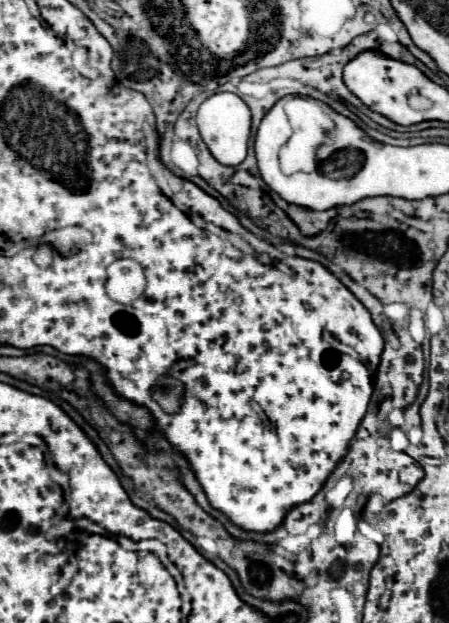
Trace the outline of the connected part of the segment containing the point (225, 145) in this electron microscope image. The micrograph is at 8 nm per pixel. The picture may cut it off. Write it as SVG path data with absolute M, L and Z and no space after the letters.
M219 92L209 96L197 112L197 126L203 142L207 144L209 152L227 166L237 166L247 156L247 142L251 136L251 112L249 106L237 96L229 92Z

